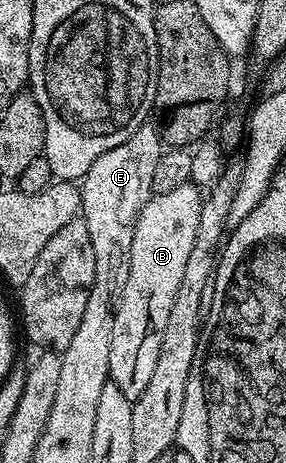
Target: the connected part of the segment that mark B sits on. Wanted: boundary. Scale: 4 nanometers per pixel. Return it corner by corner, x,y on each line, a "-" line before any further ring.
190,182
171,190
168,194
155,194
143,206
139,222
135,222
135,239
131,241
131,270
127,286
119,298
115,314
115,330
111,330
111,362
109,378
123,395
137,401
147,390
155,362
159,358
159,346
163,346
163,333
175,294
183,282
183,270
191,246
195,246
195,233
199,230
199,210
203,199
202,189

